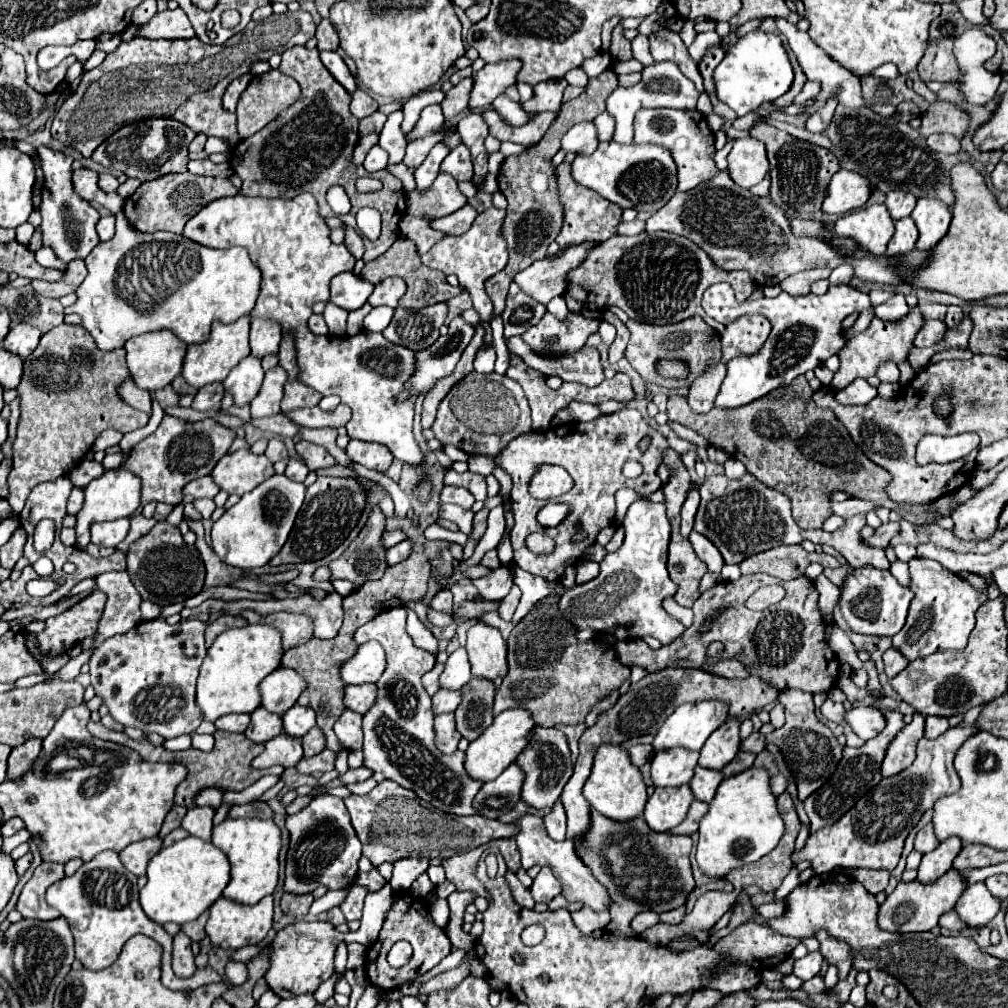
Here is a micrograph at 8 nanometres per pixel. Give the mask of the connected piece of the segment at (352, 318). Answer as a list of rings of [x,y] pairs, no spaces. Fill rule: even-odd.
[[[364,304],[362,308],[358,308],[358,310],[354,310],[354,312],[348,314],[348,328],[346,328],[346,334],[348,336],[354,336],[354,334],[362,332],[362,320],[364,320],[364,316],[370,310],[372,310],[372,306],[370,304]]]

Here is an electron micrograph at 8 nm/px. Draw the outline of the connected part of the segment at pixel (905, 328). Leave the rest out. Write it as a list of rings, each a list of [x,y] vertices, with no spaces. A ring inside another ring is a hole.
[[[918,308],[910,310],[906,320],[900,320],[898,324],[884,324],[882,320],[872,318],[870,326],[864,332],[856,334],[852,340],[848,340],[846,346],[838,352],[838,356],[840,356],[840,370],[834,374],[834,380],[830,382],[830,386],[834,390],[842,390],[850,382],[854,382],[856,378],[870,378],[870,376],[874,376],[876,370],[884,362],[894,362],[894,364],[908,362],[908,354],[914,348],[914,338],[920,332],[922,326],[924,326],[924,318],[922,318]]]

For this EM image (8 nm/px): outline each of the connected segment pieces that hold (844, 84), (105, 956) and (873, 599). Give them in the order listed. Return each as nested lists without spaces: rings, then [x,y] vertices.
[[[772,18],[772,20],[776,22],[776,28],[788,38],[788,44],[790,44],[790,48],[794,50],[794,54],[796,54],[800,66],[802,66],[802,72],[808,76],[808,80],[816,80],[816,82],[820,82],[820,86],[822,86],[822,90],[818,92],[818,96],[814,96],[814,106],[804,108],[804,110],[798,112],[796,116],[804,118],[806,114],[810,114],[810,112],[816,110],[818,106],[826,104],[830,98],[836,98],[838,104],[850,106],[850,108],[866,106],[866,102],[864,102],[864,98],[862,98],[862,92],[860,92],[860,78],[858,78],[858,76],[854,76],[852,72],[848,72],[846,68],[842,68],[838,62],[830,60],[830,56],[826,56],[826,52],[822,52],[822,48],[818,48],[818,44],[814,44],[812,38],[810,38],[806,32],[802,32],[802,30],[796,28],[796,24],[790,24],[790,22],[784,20],[784,18]]]
[[[102,852],[90,862],[84,862],[72,876],[64,876],[46,890],[46,902],[56,908],[70,924],[76,942],[76,960],[88,970],[108,968],[120,954],[126,940],[134,934],[154,936],[162,946],[161,982],[170,990],[194,990],[210,982],[220,982],[222,978],[208,966],[198,970],[192,978],[182,980],[172,972],[172,936],[160,926],[148,920],[138,900],[138,882],[132,872],[124,868],[116,852]]]
[[[870,564],[854,568],[842,582],[842,594],[838,598],[840,612],[856,634],[876,634],[876,636],[894,636],[906,620],[906,612],[912,600],[912,590],[896,582],[890,570],[878,570]]]

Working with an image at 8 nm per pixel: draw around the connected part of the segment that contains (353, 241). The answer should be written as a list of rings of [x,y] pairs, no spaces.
[[[346,228],[346,240],[344,240],[346,248],[352,252],[354,258],[362,258],[364,254],[364,244],[362,244],[362,236],[356,234],[352,228]]]

